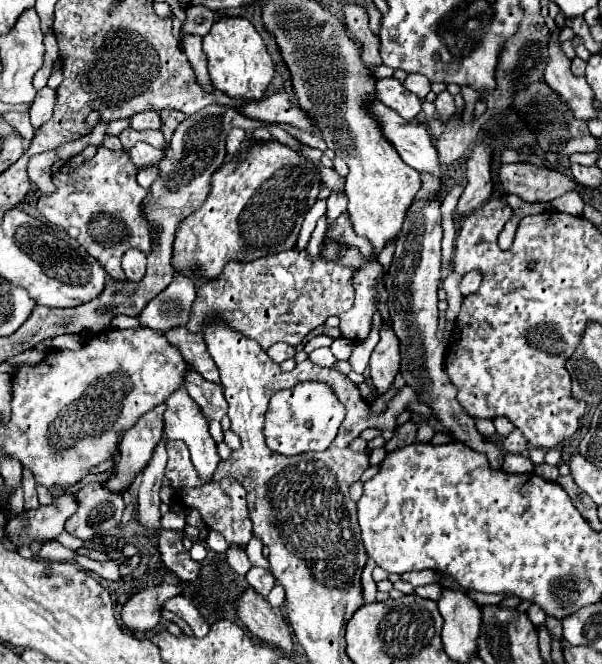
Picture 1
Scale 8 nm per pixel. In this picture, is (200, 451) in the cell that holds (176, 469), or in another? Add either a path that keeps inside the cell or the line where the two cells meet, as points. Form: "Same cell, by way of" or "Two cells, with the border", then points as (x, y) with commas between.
Two cells, with the border (166, 440), (184, 441), (184, 444), (187, 444), (192, 464), (195, 466), (200, 480), (214, 482)

